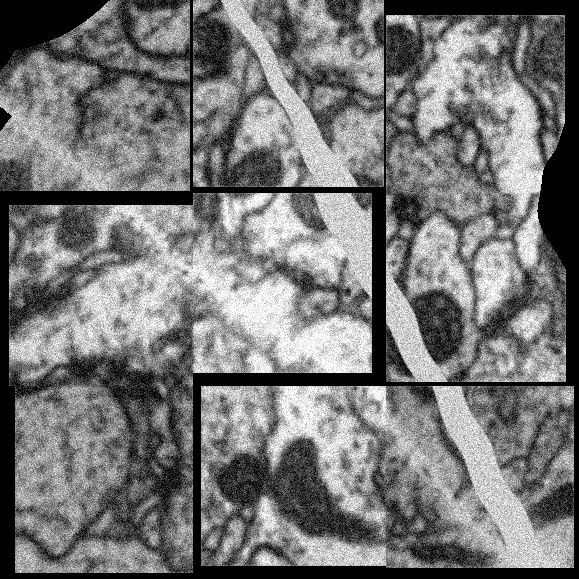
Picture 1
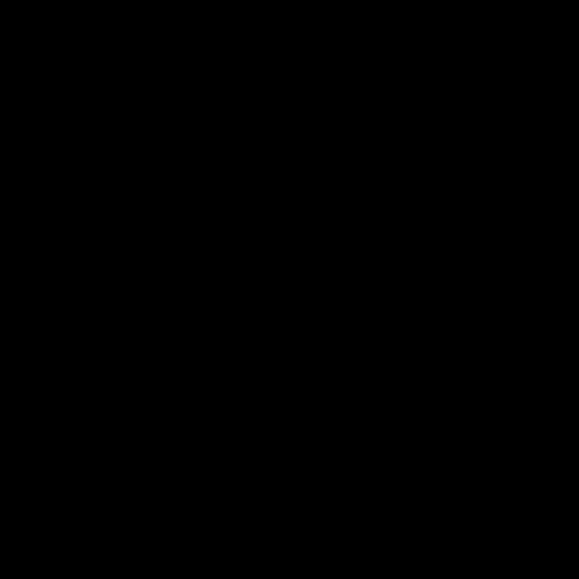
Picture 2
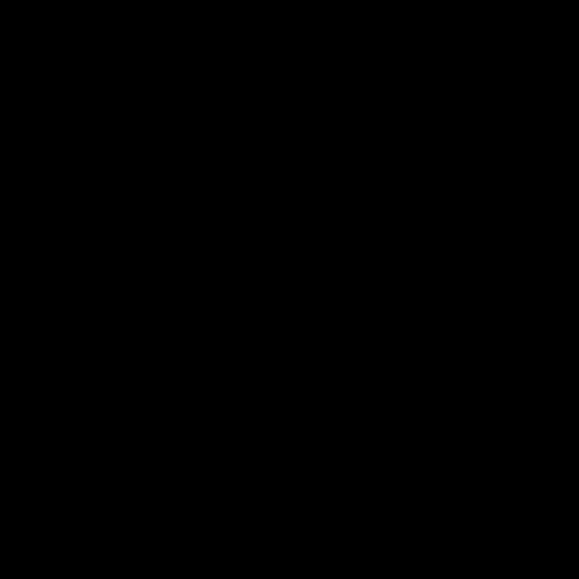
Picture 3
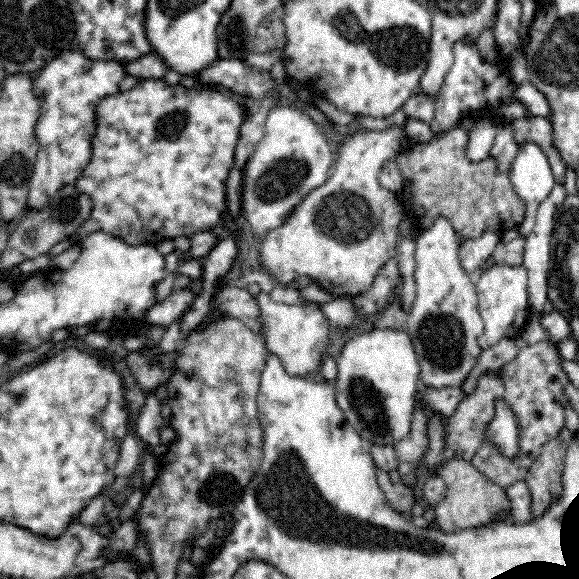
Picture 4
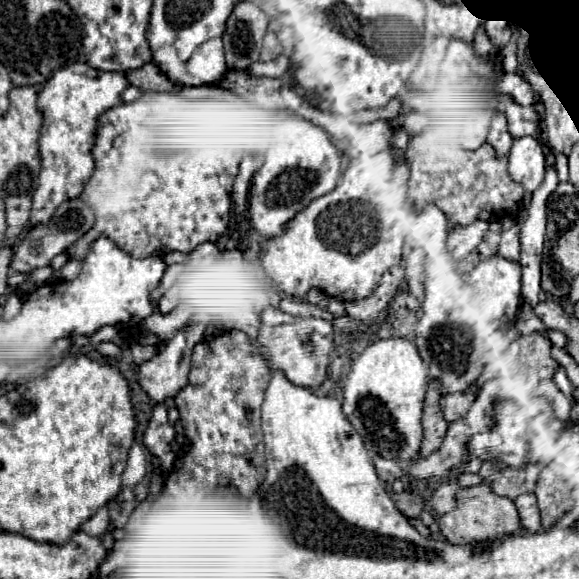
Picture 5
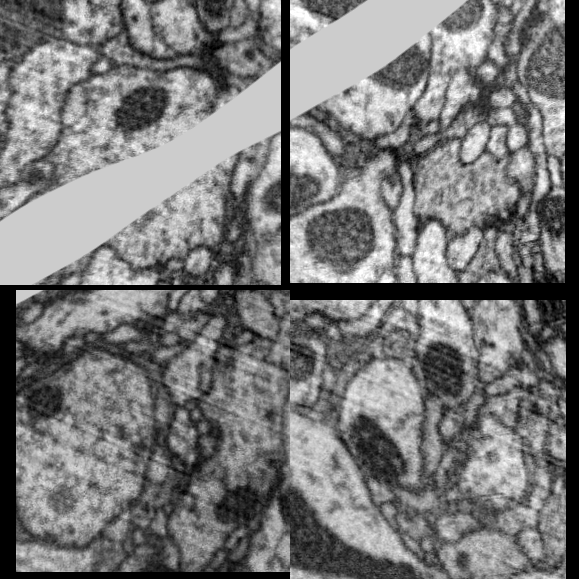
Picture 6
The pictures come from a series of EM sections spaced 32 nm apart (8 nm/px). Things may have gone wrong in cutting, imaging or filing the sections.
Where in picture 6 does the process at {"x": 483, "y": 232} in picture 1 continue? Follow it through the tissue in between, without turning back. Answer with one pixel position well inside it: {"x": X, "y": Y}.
{"x": 461, "y": 249}

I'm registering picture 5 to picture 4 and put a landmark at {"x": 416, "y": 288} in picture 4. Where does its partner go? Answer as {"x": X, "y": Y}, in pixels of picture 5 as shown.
{"x": 423, "y": 297}

